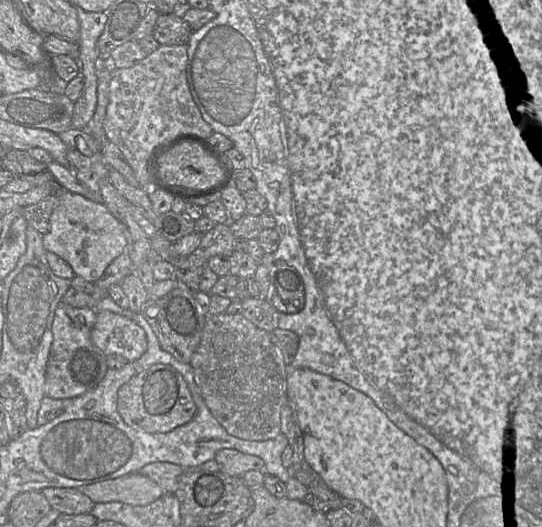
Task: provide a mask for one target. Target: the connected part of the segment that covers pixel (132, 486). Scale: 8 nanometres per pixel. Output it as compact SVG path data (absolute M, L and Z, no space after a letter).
M130 473L114 479L73 488L94 503L122 502L131 506L145 506L164 493L160 486L140 473Z

